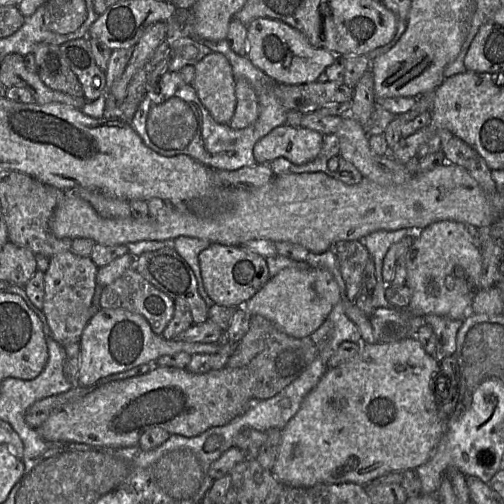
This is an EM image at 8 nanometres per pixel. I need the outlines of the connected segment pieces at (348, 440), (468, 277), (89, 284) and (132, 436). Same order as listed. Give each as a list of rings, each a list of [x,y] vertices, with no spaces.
[[[407,337],[392,342],[377,342],[374,344],[364,343],[357,355],[342,364],[328,368],[316,386],[304,397],[299,411],[292,417],[281,430],[281,440],[278,455],[271,471],[276,479],[284,486],[312,487],[316,484],[342,484],[354,483],[367,486],[373,480],[395,472],[415,470],[426,463],[446,432],[446,420],[441,411],[437,398],[434,396],[433,384],[436,377],[445,379],[440,373],[440,362],[428,354],[422,344],[415,337]]]
[[[443,220],[428,225],[416,235],[412,245],[405,253],[407,272],[405,284],[411,292],[410,303],[405,310],[410,316],[434,314],[454,320],[462,320],[469,313],[473,298],[480,289],[482,269],[482,256],[476,245],[476,229],[460,222]]]
[[[64,251],[49,258],[44,273],[44,301],[42,311],[47,319],[51,337],[62,347],[79,343],[82,332],[94,315],[93,296],[96,289],[98,267],[90,257],[81,257],[72,251]]]
[[[154,365],[153,368],[141,375],[137,375],[131,378],[122,380],[116,380],[103,385],[100,385],[93,389],[91,392],[83,397],[68,402],[61,407],[53,410],[49,417],[41,426],[37,428],[37,431],[41,438],[50,443],[82,443],[91,446],[109,447],[109,448],[125,448],[139,445],[139,439],[143,433],[148,430],[159,428],[167,431],[169,435],[177,434],[185,437],[197,436],[209,428],[214,426],[223,426],[229,423],[235,417],[241,415],[253,402],[253,387],[254,387],[254,375],[247,368],[230,368],[228,366],[219,369],[212,370],[203,374],[193,374],[185,368],[167,367]]]

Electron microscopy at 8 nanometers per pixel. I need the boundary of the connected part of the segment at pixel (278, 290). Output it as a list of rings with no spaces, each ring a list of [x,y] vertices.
[[[311,267],[307,270],[285,268],[244,304],[250,315],[260,315],[294,338],[304,338],[317,330],[341,299],[339,286],[332,273]]]

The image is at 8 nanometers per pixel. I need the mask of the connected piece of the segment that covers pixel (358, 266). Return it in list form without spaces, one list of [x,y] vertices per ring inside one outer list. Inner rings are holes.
[[[358,240],[340,242],[329,250],[333,250],[337,257],[338,267],[346,287],[346,297],[352,302],[360,289],[362,273],[370,256],[368,250]]]

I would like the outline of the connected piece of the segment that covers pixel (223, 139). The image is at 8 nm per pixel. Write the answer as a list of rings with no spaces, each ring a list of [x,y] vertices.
[[[199,40],[212,52],[219,52],[229,60],[235,79],[245,79],[255,91],[259,104],[258,119],[244,129],[233,129],[218,123],[200,101],[195,88],[184,82],[179,72],[167,71],[155,87],[150,87],[138,105],[131,121],[135,132],[146,146],[160,155],[187,155],[212,169],[237,170],[257,165],[253,156],[255,144],[277,126],[286,124],[287,109],[273,94],[277,82],[253,65],[247,56],[234,53],[225,40]]]

